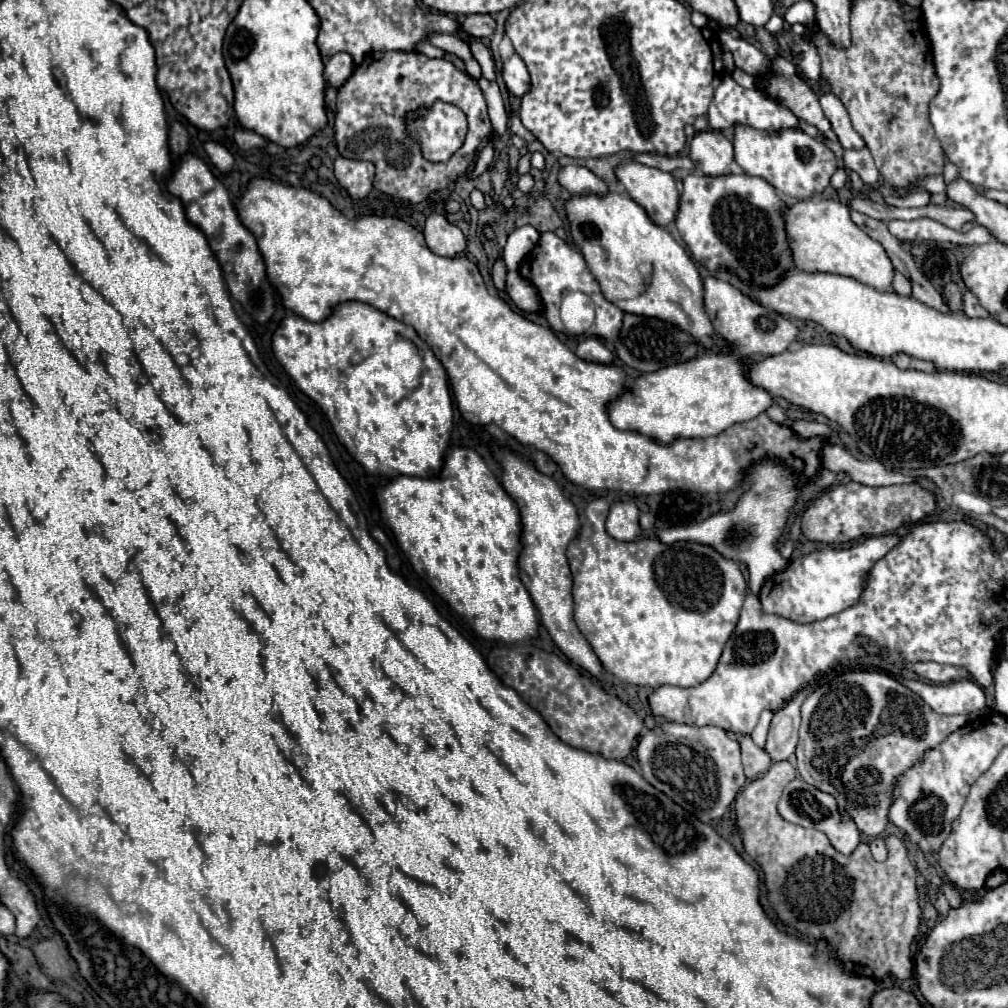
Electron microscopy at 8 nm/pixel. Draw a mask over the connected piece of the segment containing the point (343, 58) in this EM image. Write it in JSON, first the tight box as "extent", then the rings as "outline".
{"extent":[325,53,353,87],"outline":[[[349,53],[333,55],[325,65],[325,79],[333,87],[341,87],[351,73],[353,73],[353,59]]]}

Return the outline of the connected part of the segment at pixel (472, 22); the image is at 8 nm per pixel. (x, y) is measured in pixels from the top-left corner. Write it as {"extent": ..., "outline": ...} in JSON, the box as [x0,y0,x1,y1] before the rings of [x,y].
{"extent":[461,15,495,39],"outline":[[[467,15],[461,23],[461,29],[475,39],[489,37],[495,31],[495,19],[491,15]]]}

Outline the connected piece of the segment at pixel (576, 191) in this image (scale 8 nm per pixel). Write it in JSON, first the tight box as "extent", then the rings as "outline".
{"extent":[559,165,609,195],"outline":[[[581,165],[561,167],[559,183],[571,195],[607,195],[609,193],[607,183],[603,179],[599,179],[595,173],[591,173],[587,167],[581,167]]]}

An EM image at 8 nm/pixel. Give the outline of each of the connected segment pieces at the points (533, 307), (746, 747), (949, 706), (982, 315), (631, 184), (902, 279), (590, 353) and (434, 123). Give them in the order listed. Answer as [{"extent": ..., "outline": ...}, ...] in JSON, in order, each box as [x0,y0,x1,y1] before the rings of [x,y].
[{"extent":[507,271,541,313],"outline":[[[517,271],[507,273],[507,295],[511,301],[525,313],[535,313],[541,311],[541,299],[537,299],[537,291],[517,275]]]},{"extent":[727,731,773,779],"outline":[[[727,731],[727,735],[729,735],[731,739],[737,739],[739,747],[741,747],[741,757],[743,757],[745,775],[747,775],[749,779],[765,773],[765,771],[773,765],[773,761],[769,759],[769,753],[767,753],[765,749],[757,747],[749,735],[745,735],[745,733],[735,733],[735,731]]]},{"extent":[903,679,985,715],"outline":[[[903,679],[903,685],[917,693],[933,711],[943,715],[959,715],[985,709],[985,693],[971,679],[957,679],[951,683],[935,685],[917,679]]]},{"extent":[963,291,991,319],"outline":[[[965,291],[963,301],[965,301],[965,309],[963,311],[965,311],[967,317],[971,317],[971,319],[987,319],[987,317],[991,317],[969,291]]]},{"extent":[615,161,679,227],"outline":[[[625,161],[615,167],[615,175],[647,215],[661,227],[675,219],[679,207],[679,191],[671,173],[647,167],[637,161]]]},{"extent":[893,269,911,295],"outline":[[[895,269],[895,277],[893,277],[893,291],[897,291],[899,295],[911,295],[911,283],[905,275],[901,275],[897,269]]]},{"extent":[577,337,613,363],"outline":[[[587,337],[583,339],[583,343],[577,345],[577,355],[585,361],[593,361],[593,363],[611,363],[613,357],[609,353],[609,349],[597,339],[597,337]]]},{"extent":[407,101,467,161],"outline":[[[437,101],[407,129],[419,141],[425,159],[447,161],[465,141],[467,119],[455,105]]]}]

